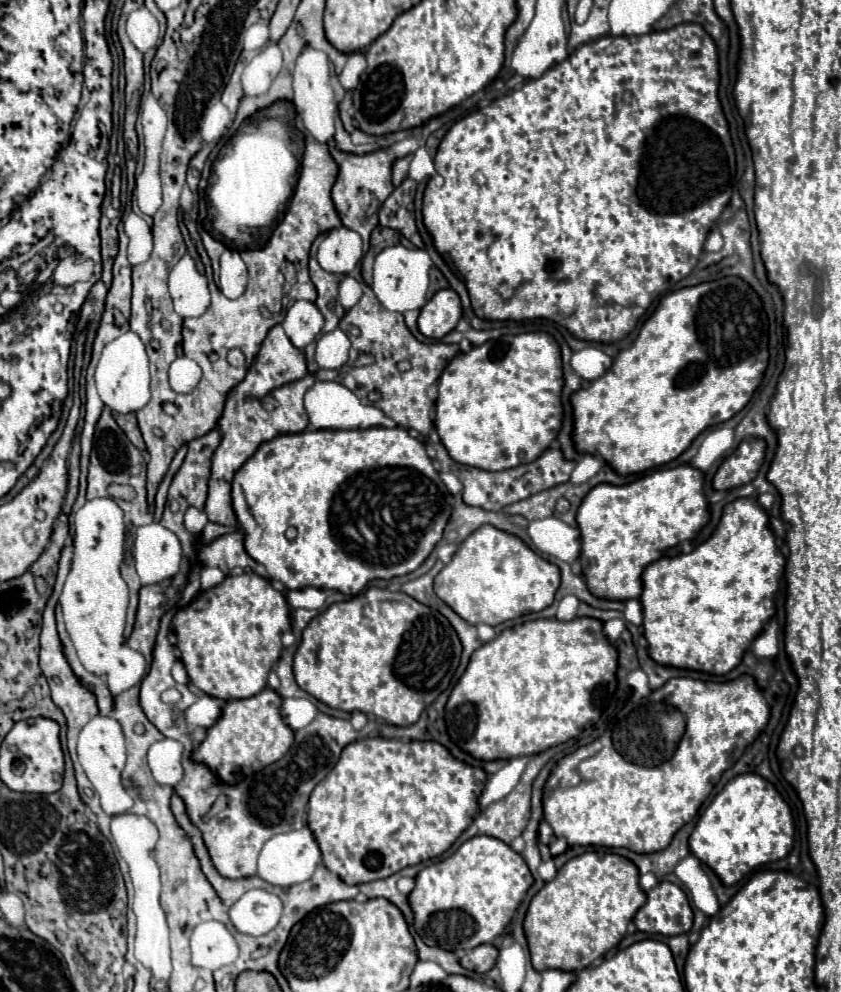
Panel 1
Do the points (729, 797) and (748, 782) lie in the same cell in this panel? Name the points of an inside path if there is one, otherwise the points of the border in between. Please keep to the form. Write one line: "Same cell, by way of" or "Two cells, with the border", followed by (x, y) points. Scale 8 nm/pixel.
Same cell, by way of (738, 788)

